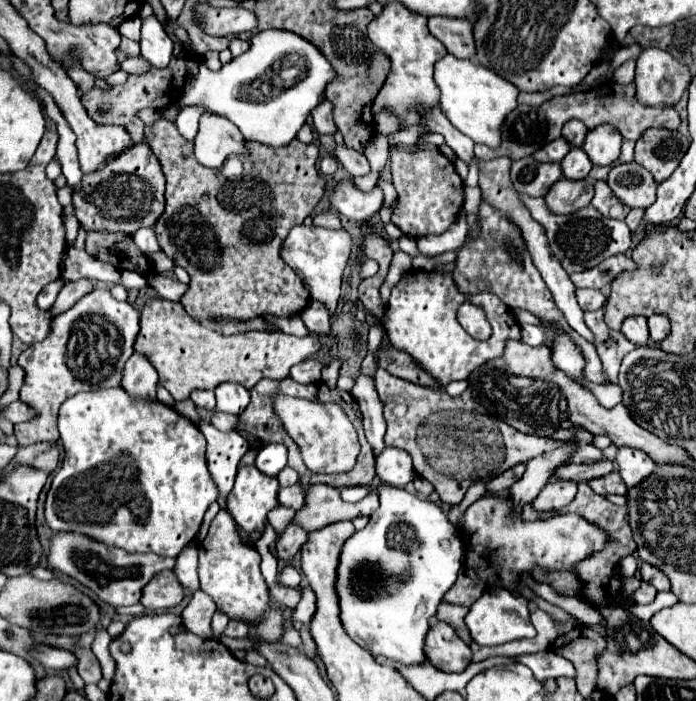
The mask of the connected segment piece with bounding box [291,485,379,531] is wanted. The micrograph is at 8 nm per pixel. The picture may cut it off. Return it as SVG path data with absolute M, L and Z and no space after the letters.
M311 485L305 489L305 505L291 519L293 525L299 525L307 531L321 529L335 521L353 519L359 515L371 515L379 507L379 496L370 490L367 496L357 503L345 503L339 491L331 485Z

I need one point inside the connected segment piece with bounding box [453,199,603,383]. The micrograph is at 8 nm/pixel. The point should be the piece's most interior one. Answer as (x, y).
(497, 260)

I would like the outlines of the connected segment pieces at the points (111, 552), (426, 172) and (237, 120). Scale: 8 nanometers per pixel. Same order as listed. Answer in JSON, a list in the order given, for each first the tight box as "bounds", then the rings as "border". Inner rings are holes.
[{"bounds":[49,533,175,607],"border":[[[59,533],[51,537],[51,553],[49,565],[53,571],[61,571],[67,577],[73,577],[87,589],[91,589],[99,599],[117,607],[117,605],[135,605],[139,603],[141,589],[151,581],[151,577],[159,571],[173,569],[175,559],[159,557],[155,553],[133,553],[129,555],[123,549],[107,547],[99,541],[93,541],[79,533]]]},{"bounds":[389,145,463,237],"border":[[[395,145],[389,147],[393,185],[399,195],[399,203],[393,209],[391,221],[409,237],[441,235],[457,219],[463,207],[463,181],[459,179],[453,163],[441,155],[439,149],[429,147],[421,151],[401,151]]]},{"bounds":[179,29,335,147],"border":[[[275,29],[257,33],[251,39],[251,49],[235,57],[231,63],[223,65],[221,71],[217,73],[207,69],[203,61],[193,61],[193,59],[185,59],[185,61],[187,61],[191,77],[187,77],[179,103],[181,105],[203,103],[207,111],[223,115],[229,121],[233,121],[247,141],[257,141],[269,147],[285,147],[297,135],[297,131],[307,121],[311,109],[323,101],[325,85],[335,75],[333,67],[329,65],[329,61],[321,55],[317,47],[313,47],[303,37],[297,37],[295,33],[275,31]]]}]

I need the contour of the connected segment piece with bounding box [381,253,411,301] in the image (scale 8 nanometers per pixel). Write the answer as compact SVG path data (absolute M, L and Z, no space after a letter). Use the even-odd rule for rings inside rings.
M395 253L395 257L393 257L393 261L391 261L391 269L389 269L389 273L387 273L387 281L385 281L385 285L381 287L381 297L383 297L383 301L387 301L387 297L389 297L389 293L391 293L391 287L403 277L403 273L405 271L409 271L411 269L411 257L405 257L403 253Z

